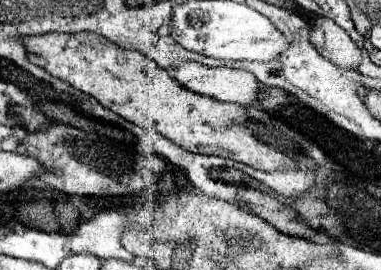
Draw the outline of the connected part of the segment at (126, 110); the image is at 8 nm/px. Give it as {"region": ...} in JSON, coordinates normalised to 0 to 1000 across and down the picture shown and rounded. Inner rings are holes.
{"region":[[[231,115],[73,130],[52,144],[79,233],[247,359],[283,411],[352,463],[399,470],[493,559],[635,596],[688,633],[782,619],[772,567],[787,567],[787,537],[772,515],[772,485],[740,448],[714,441],[693,404],[667,389],[593,381],[520,352],[462,307],[441,263],[420,256],[367,189],[325,181]]]}

